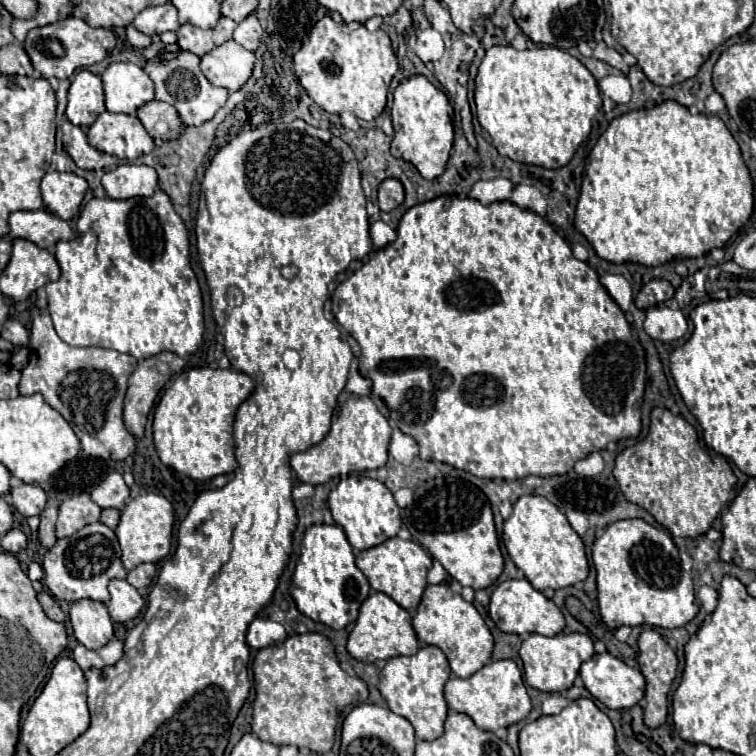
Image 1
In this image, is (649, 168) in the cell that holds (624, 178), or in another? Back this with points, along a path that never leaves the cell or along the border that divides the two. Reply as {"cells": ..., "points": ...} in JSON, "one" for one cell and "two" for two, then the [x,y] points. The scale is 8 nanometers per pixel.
{"cells":"one","points":[[626,179]]}

